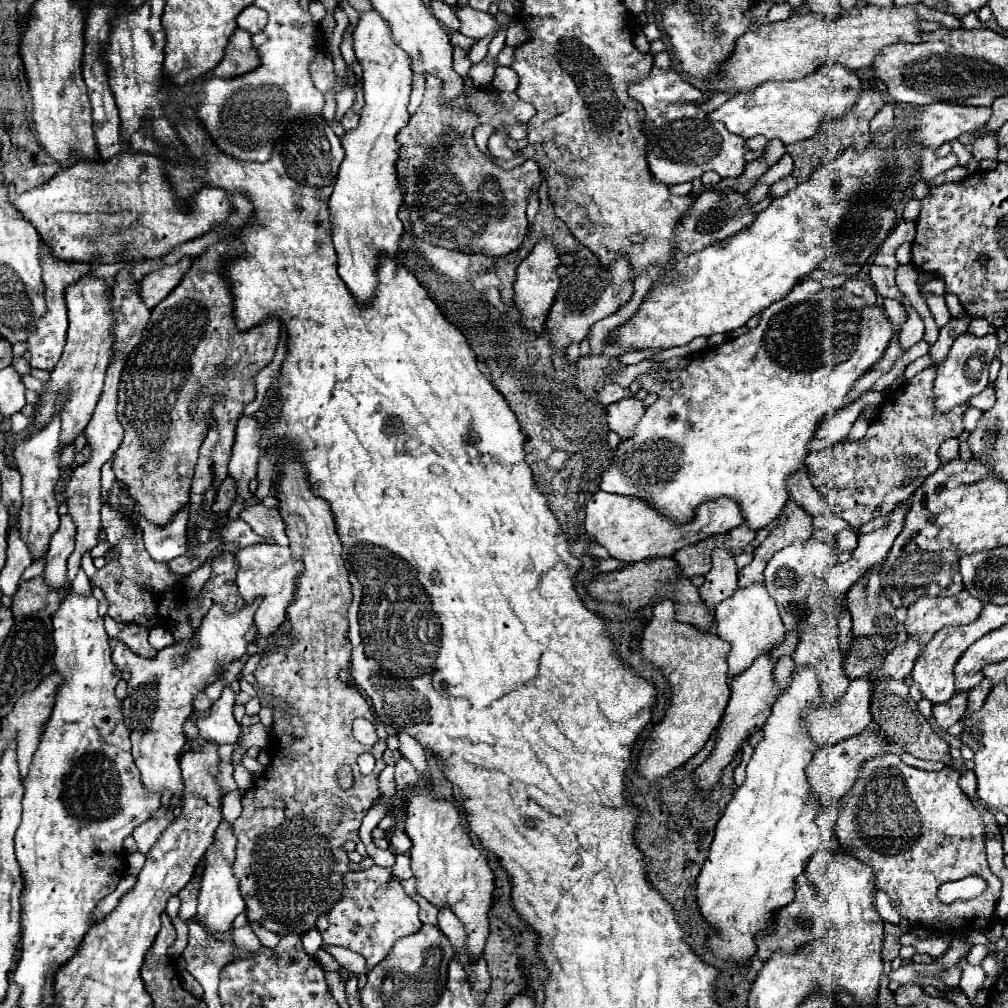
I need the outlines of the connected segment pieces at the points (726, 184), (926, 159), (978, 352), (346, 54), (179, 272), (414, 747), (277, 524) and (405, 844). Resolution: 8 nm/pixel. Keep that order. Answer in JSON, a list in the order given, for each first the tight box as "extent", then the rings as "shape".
[{"extent":[714,158,770,192],"shape":[[[758,158],[758,160],[746,164],[744,174],[742,174],[740,178],[736,178],[736,180],[722,180],[722,182],[720,182],[718,186],[714,186],[714,188],[732,188],[732,186],[734,186],[734,188],[740,190],[740,192],[748,192],[768,168],[770,168],[770,164],[766,162],[766,158]]]},{"extent":[920,150,958,182],"shape":[[[922,150],[922,156],[920,156],[920,174],[928,182],[934,176],[954,168],[956,164],[958,164],[956,154],[948,154],[944,158],[936,158],[936,154],[932,150]]]},{"extent":[934,332,998,412],"shape":[[[966,332],[954,340],[948,356],[938,364],[938,376],[934,380],[934,394],[936,394],[936,408],[946,412],[956,404],[968,402],[970,396],[982,392],[988,386],[988,368],[998,352],[998,336],[986,334],[982,338]]]},{"extent":[340,26,356,68],"shape":[[[348,26],[348,32],[344,34],[344,40],[342,40],[342,44],[340,44],[340,52],[342,52],[344,62],[346,62],[350,68],[354,68],[356,56],[354,56],[354,50],[352,50],[352,26]]]},{"extent":[140,256,192,308],"shape":[[[184,256],[176,264],[166,264],[158,270],[146,274],[140,282],[140,296],[146,302],[146,306],[154,308],[158,302],[162,302],[166,298],[166,294],[170,294],[170,290],[174,290],[174,286],[178,286],[178,282],[186,274],[186,270],[190,270],[190,264],[192,264],[192,260],[188,256]]]},{"extent":[398,733,428,776],"shape":[[[399,733],[398,738],[402,756],[412,762],[412,766],[416,768],[416,772],[420,776],[428,776],[428,772],[426,772],[428,770],[428,762],[426,762],[426,752],[424,752],[422,744],[416,738],[412,738],[410,734],[406,733]]]},{"extent":[242,504,288,544],"shape":[[[264,504],[258,506],[248,506],[242,514],[242,520],[246,520],[250,524],[250,528],[262,536],[262,538],[272,538],[276,544],[288,544],[288,536],[286,536],[286,528],[284,528],[284,520],[280,518],[278,508],[266,508]]]},{"extent":[390,830,410,852],"shape":[[[392,830],[390,832],[390,842],[398,852],[408,852],[410,850],[410,838],[404,834],[404,830]]]}]

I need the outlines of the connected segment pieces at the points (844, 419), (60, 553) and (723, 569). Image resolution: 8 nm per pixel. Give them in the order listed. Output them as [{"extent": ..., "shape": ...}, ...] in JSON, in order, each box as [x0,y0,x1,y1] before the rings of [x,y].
[{"extent":[816,392,885,444],"shape":[[[865,392],[854,404],[850,404],[848,408],[840,410],[836,414],[830,414],[828,418],[824,418],[822,426],[816,432],[816,438],[824,438],[830,444],[844,442],[846,436],[848,436],[848,432],[852,430],[852,424],[856,422],[856,418],[859,417],[862,410],[870,403],[877,406],[882,404],[884,398],[885,396],[881,392]]]},{"extent":[46,516,76,588],"shape":[[[60,516],[60,528],[52,534],[50,546],[46,552],[46,584],[60,588],[66,584],[66,560],[70,552],[74,552],[74,536],[76,536],[76,526],[72,518]]]},{"extent":[700,548,738,608],"shape":[[[726,548],[712,550],[712,568],[704,576],[706,582],[700,586],[700,596],[706,606],[714,608],[718,602],[730,598],[738,584],[738,568],[734,556]]]}]

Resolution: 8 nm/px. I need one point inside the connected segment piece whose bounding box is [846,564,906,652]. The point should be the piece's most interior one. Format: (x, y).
(872, 614)

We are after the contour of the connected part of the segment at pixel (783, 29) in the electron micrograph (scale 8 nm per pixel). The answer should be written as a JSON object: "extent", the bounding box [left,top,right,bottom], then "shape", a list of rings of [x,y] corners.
{"extent":[712,6,922,92],"shape":[[[916,6],[850,8],[836,20],[828,20],[816,12],[804,16],[792,14],[788,20],[756,26],[738,38],[738,46],[724,66],[724,78],[712,80],[712,90],[750,92],[764,80],[798,80],[824,65],[839,64],[850,70],[870,68],[884,46],[894,42],[922,42],[922,32],[916,22]]]}

